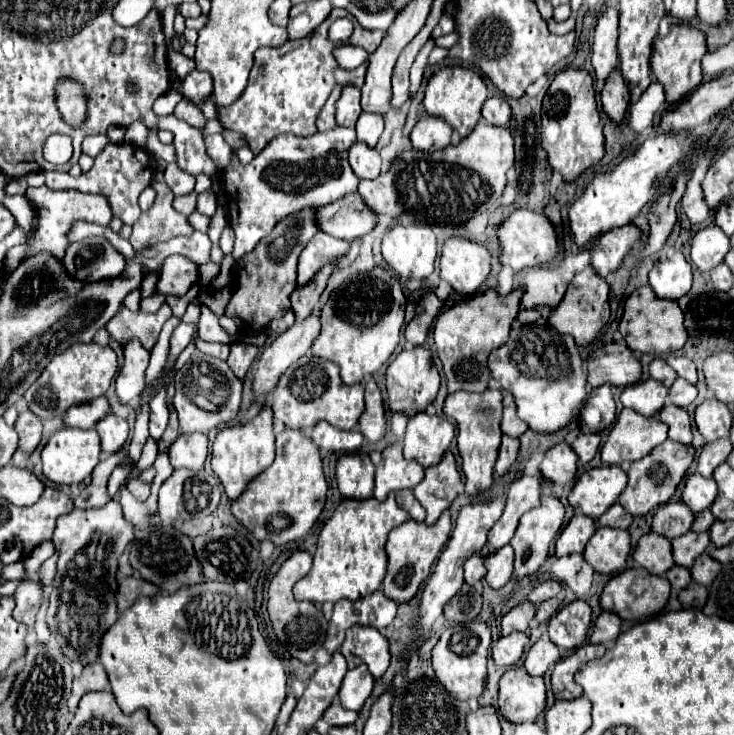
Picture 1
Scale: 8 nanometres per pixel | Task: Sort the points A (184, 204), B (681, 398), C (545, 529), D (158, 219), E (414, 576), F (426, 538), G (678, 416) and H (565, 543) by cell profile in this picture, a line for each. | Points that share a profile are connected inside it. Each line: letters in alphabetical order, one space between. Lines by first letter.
A
B
C
D
E F
G
H

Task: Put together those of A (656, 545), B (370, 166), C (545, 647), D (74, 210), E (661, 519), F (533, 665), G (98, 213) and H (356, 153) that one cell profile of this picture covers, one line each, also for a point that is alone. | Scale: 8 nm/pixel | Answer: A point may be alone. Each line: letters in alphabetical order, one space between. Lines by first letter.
A
B H
C F
D G
E

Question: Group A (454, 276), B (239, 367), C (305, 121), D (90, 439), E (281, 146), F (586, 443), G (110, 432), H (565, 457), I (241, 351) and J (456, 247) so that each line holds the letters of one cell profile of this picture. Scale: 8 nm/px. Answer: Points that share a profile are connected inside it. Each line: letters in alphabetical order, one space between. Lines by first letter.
A J
B I
C
D
E
F
G
H

